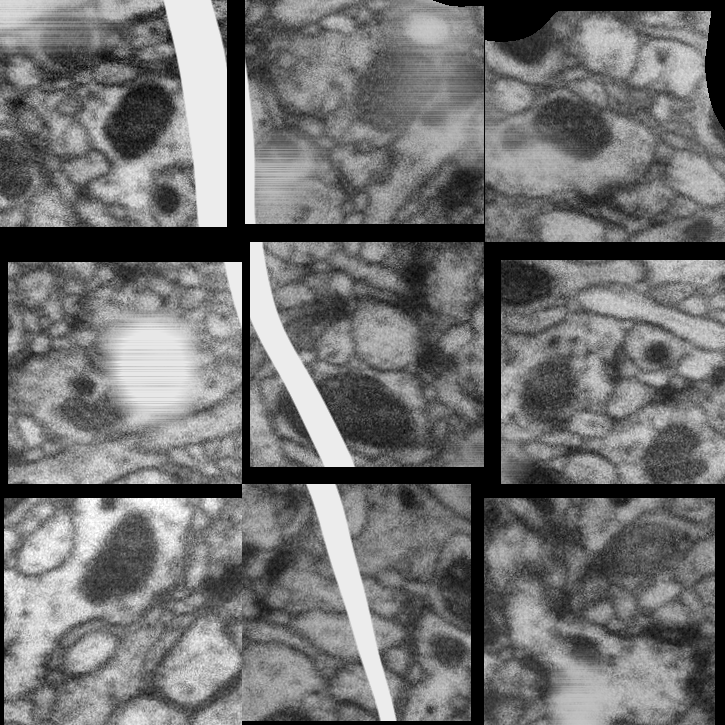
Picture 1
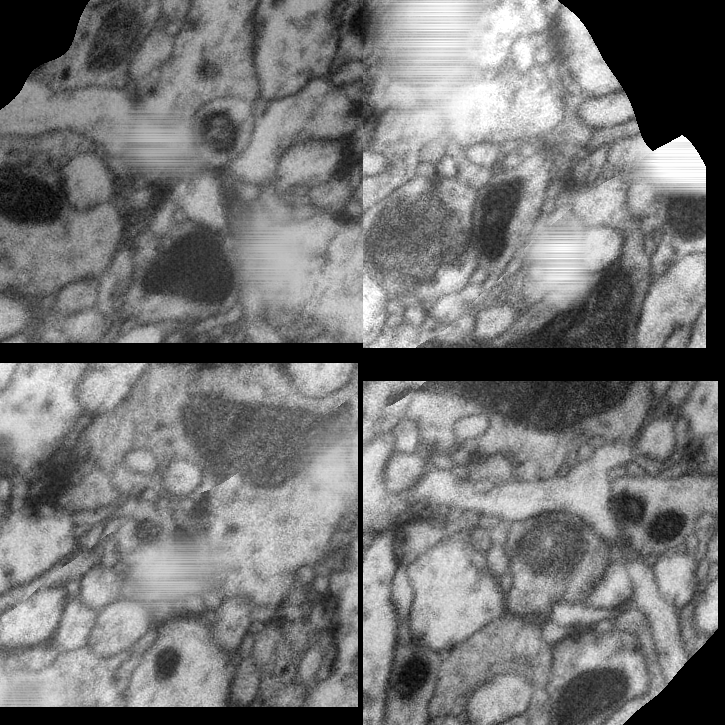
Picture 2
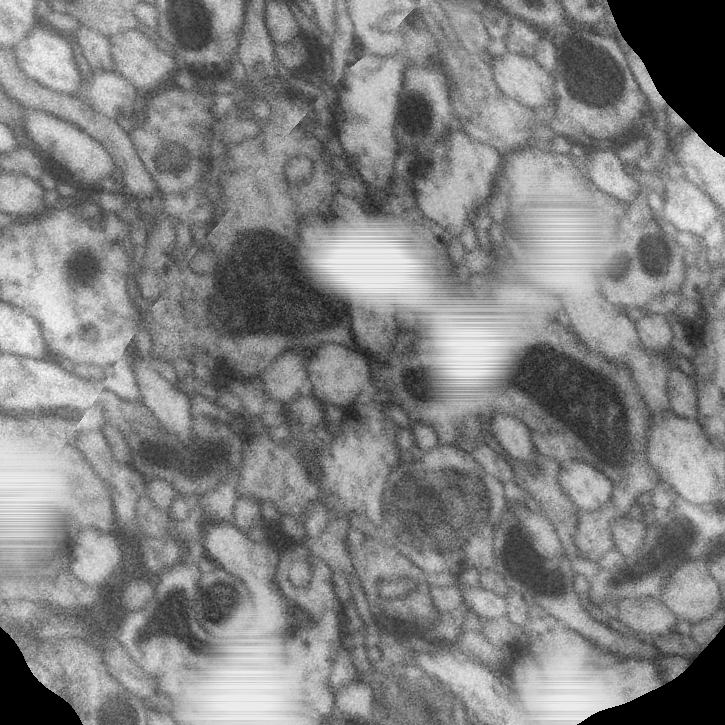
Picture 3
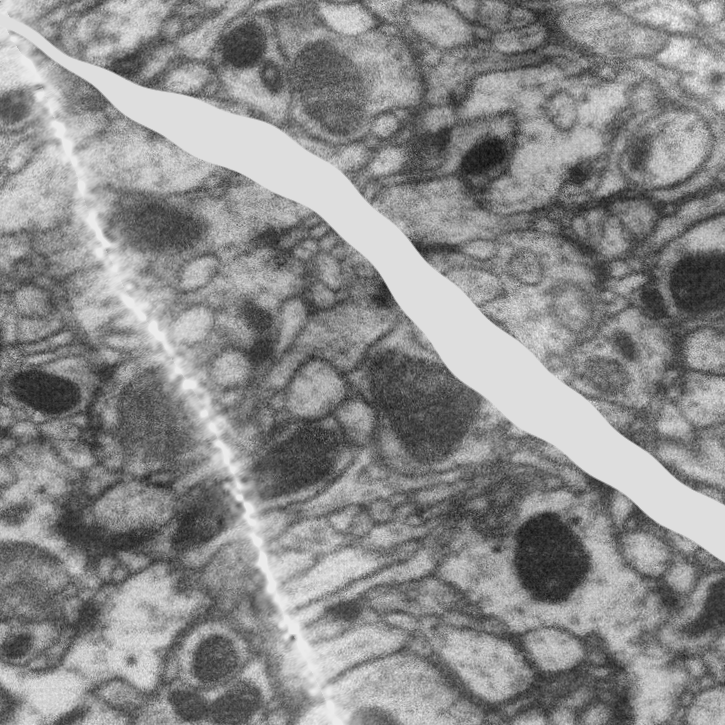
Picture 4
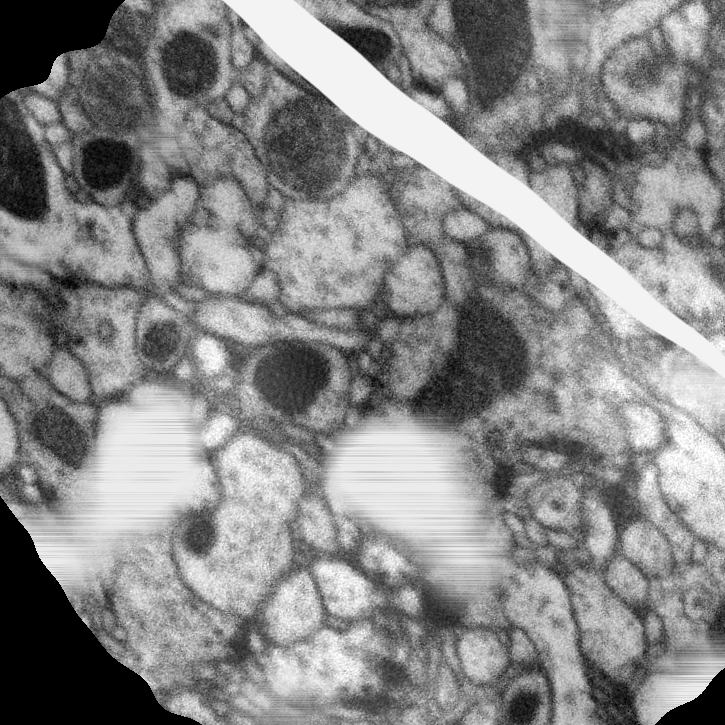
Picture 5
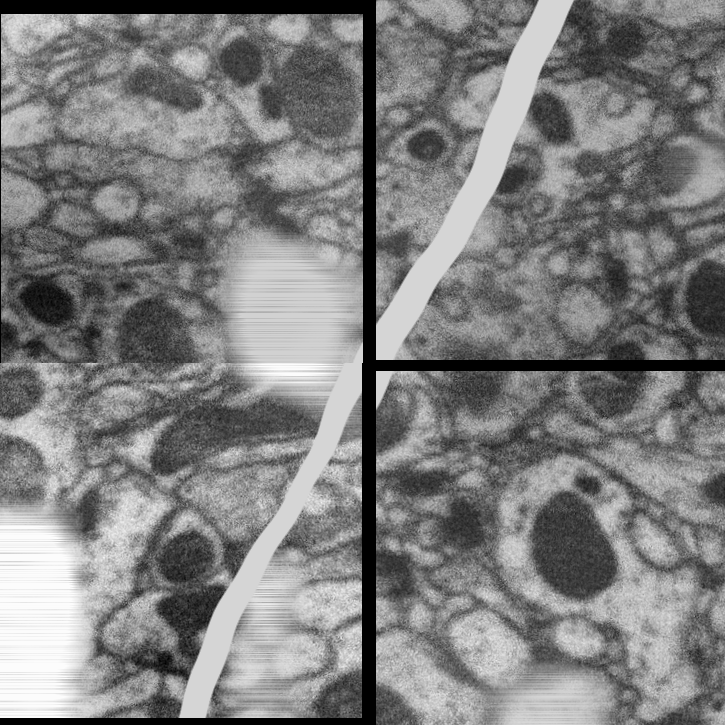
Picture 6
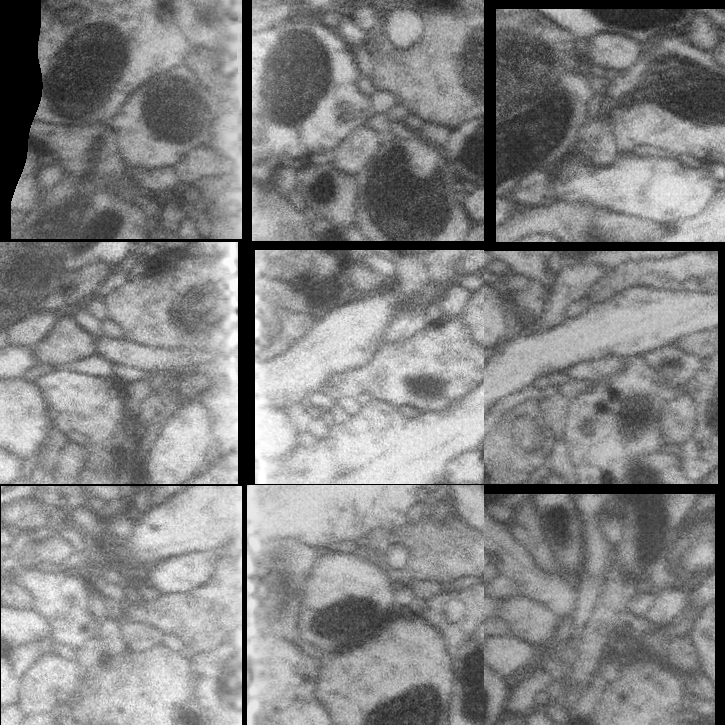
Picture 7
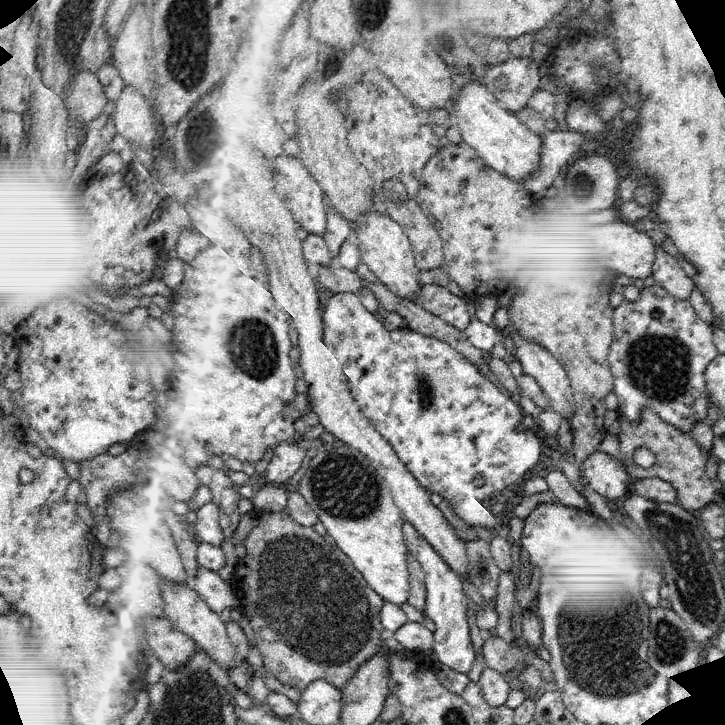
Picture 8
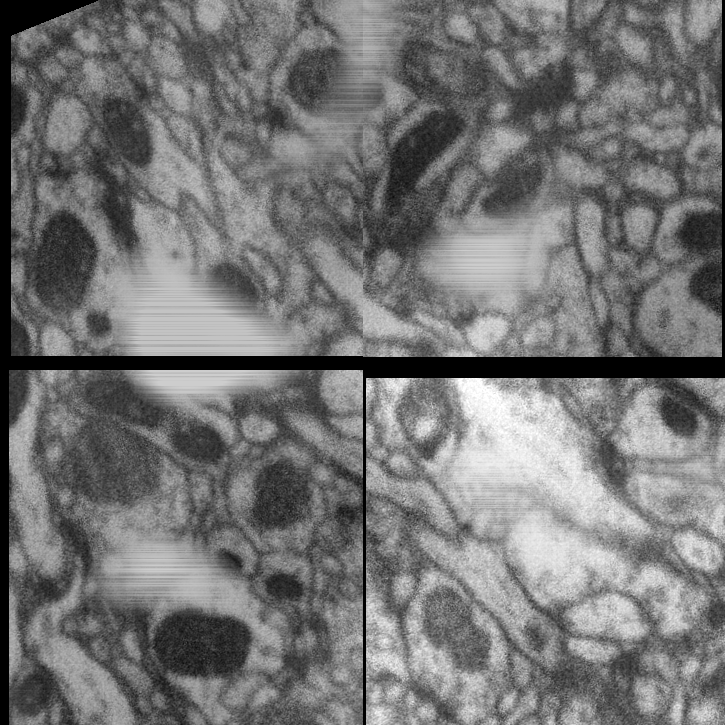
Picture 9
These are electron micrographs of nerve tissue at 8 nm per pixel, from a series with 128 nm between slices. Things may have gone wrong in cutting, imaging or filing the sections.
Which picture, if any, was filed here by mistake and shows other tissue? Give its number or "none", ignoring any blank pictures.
8

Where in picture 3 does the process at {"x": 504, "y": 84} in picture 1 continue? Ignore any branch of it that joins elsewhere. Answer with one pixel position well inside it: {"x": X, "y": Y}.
{"x": 653, "y": 330}

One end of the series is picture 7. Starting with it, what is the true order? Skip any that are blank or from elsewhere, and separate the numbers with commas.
7, 9, 1, 6, 4, 3, 2, 5

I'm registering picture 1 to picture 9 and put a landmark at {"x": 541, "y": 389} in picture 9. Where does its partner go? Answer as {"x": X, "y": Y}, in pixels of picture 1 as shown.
{"x": 270, "y": 540}

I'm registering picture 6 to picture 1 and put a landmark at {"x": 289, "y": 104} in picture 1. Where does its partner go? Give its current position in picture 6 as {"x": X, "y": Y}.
{"x": 432, "y": 95}

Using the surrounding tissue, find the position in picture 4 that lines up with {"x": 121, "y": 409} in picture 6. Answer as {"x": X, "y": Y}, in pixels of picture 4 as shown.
{"x": 136, "y": 509}

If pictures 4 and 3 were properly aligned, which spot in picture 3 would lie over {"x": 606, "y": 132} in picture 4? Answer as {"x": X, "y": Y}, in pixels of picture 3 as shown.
{"x": 369, "y": 2}

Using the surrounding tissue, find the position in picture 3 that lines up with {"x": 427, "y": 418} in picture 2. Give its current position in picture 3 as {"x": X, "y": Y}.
{"x": 420, "y": 347}

